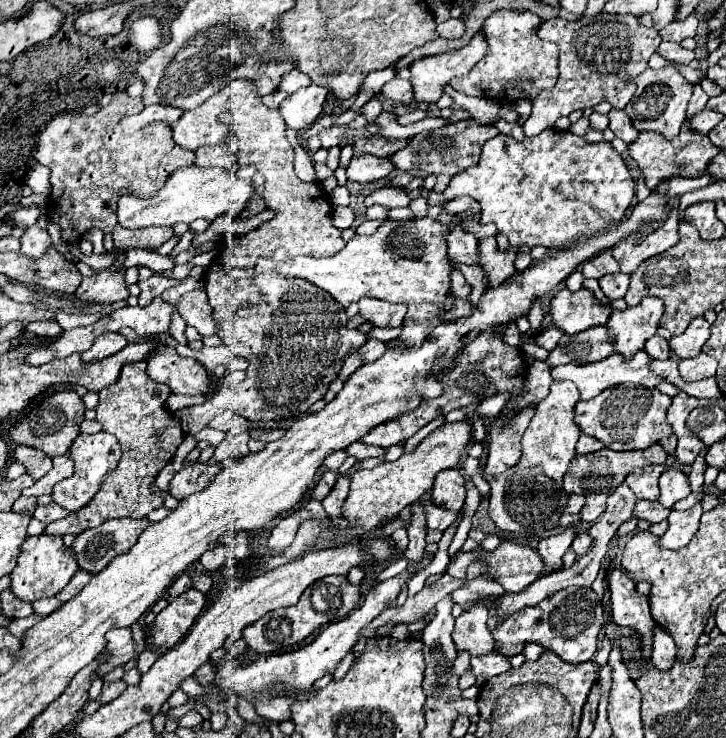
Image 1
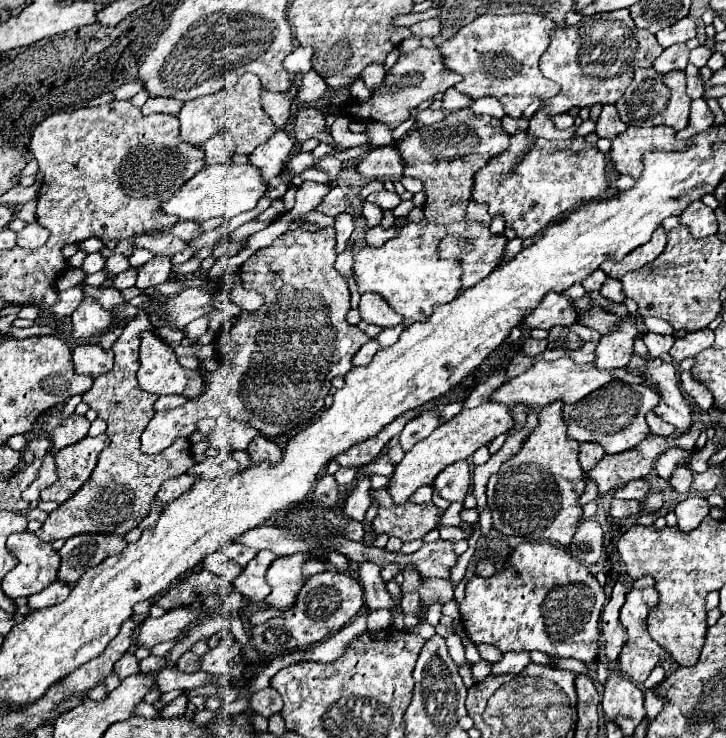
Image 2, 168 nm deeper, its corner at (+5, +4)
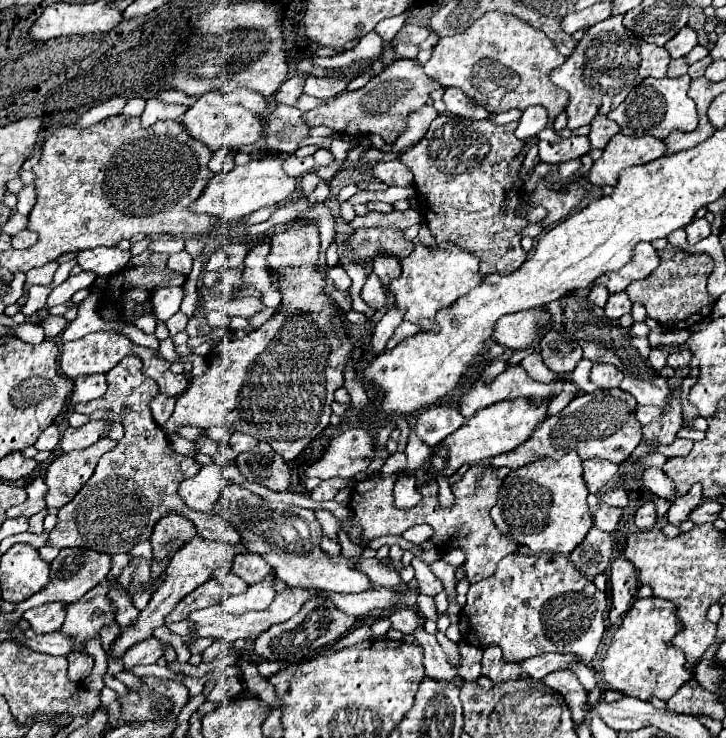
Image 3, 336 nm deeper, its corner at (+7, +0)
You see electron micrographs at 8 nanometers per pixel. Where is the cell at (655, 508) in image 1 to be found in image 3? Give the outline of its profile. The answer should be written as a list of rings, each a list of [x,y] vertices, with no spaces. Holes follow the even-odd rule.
[[[598,505],[594,511],[592,511],[592,519],[594,519],[594,525],[602,531],[614,531],[614,527],[618,525],[620,521],[620,515],[622,515],[622,509],[616,509],[616,507],[606,507],[606,505]]]

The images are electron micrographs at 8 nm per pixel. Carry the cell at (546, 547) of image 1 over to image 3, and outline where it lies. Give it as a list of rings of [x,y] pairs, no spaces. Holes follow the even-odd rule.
[[[556,553],[506,555],[498,563],[494,575],[470,585],[466,597],[468,601],[466,607],[460,611],[458,621],[462,639],[482,649],[488,645],[500,645],[506,661],[524,661],[554,651],[554,653],[574,653],[580,657],[580,661],[590,663],[606,631],[604,625],[608,613],[606,593],[600,591],[592,581],[588,581],[578,569],[574,569],[574,565],[566,557]]]

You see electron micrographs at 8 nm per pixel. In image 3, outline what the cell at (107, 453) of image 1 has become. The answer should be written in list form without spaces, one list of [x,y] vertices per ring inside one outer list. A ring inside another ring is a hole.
[[[100,439],[98,443],[90,445],[88,449],[82,451],[70,451],[60,455],[46,471],[46,485],[48,485],[48,493],[46,493],[46,507],[64,507],[84,485],[86,481],[92,477],[100,457],[114,449],[116,441],[112,439]]]

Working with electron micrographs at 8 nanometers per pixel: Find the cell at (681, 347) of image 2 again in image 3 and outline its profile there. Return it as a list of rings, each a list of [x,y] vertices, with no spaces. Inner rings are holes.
[[[680,349],[672,355],[668,355],[668,365],[672,369],[684,369],[684,367],[690,365],[690,359],[692,359],[692,353],[688,349]]]

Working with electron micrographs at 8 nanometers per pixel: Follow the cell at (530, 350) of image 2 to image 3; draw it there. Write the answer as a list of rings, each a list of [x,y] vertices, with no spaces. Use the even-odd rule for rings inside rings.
[[[530,353],[530,355],[526,355],[526,357],[522,359],[522,367],[526,369],[528,377],[532,377],[534,381],[540,381],[540,383],[550,383],[550,381],[562,379],[560,373],[550,371],[550,369],[542,363],[540,353]]]

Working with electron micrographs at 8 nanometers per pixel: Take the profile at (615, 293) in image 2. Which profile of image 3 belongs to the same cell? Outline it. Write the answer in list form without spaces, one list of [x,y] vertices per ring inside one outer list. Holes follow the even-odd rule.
[[[622,291],[622,293],[614,293],[614,295],[610,295],[610,299],[608,299],[608,303],[606,303],[606,309],[604,309],[604,313],[606,313],[606,317],[610,317],[610,319],[620,319],[622,315],[626,315],[626,313],[630,313],[632,311],[632,301],[628,299],[628,295]]]

